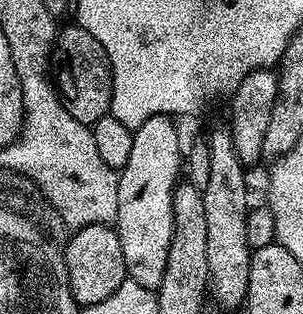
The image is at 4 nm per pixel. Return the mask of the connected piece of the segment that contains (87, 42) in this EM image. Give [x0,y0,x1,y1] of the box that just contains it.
[51,25,113,125]

